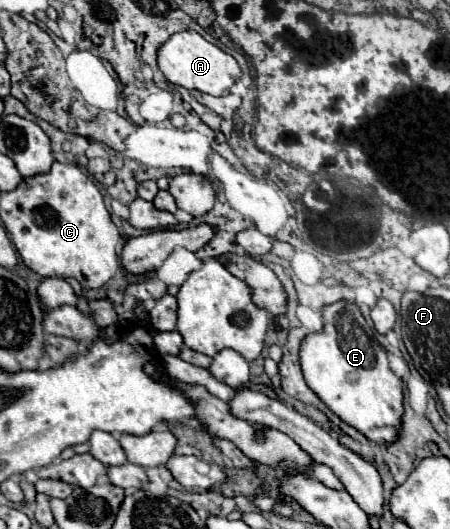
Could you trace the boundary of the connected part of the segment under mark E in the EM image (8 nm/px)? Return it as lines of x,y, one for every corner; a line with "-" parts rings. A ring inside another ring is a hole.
345,300
335,302
327,308
323,308
323,332
309,334
301,344
301,366
305,382
309,382
309,388
325,402
325,406
339,416
345,424
359,430
367,440
379,442
379,444
393,444
399,438
401,432
401,418
403,418
403,382
391,372
387,364
387,352
381,348
381,344
373,338
375,330
367,326
363,314
355,304
349,304

